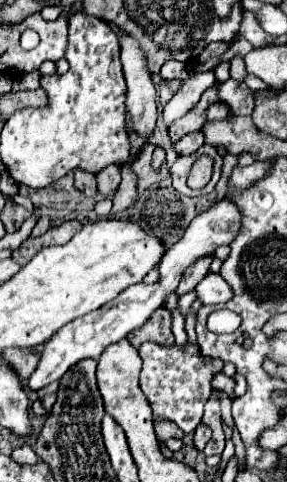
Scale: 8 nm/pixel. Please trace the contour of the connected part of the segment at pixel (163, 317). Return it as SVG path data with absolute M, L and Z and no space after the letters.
M160 308L150 316L150 320L134 330L130 334L130 344L134 348L140 348L144 342L158 342L162 346L172 346L174 344L174 334L172 334L172 314L166 308Z

